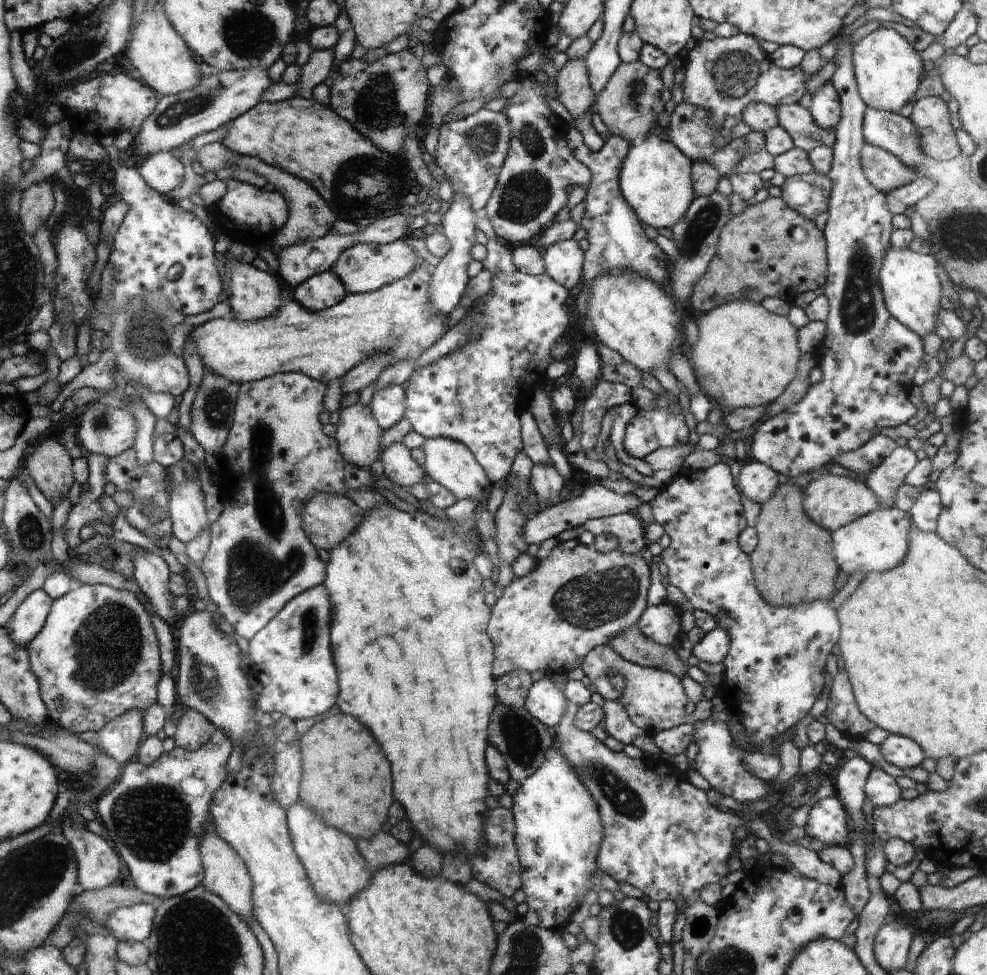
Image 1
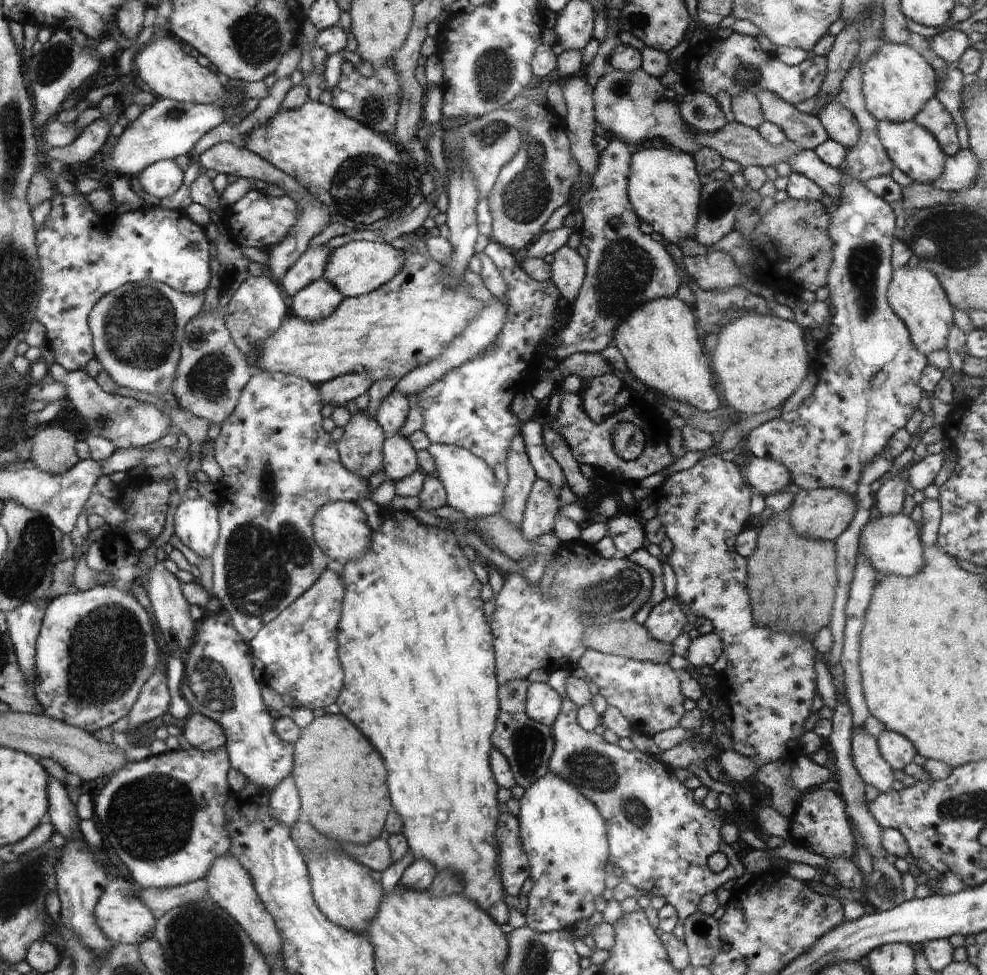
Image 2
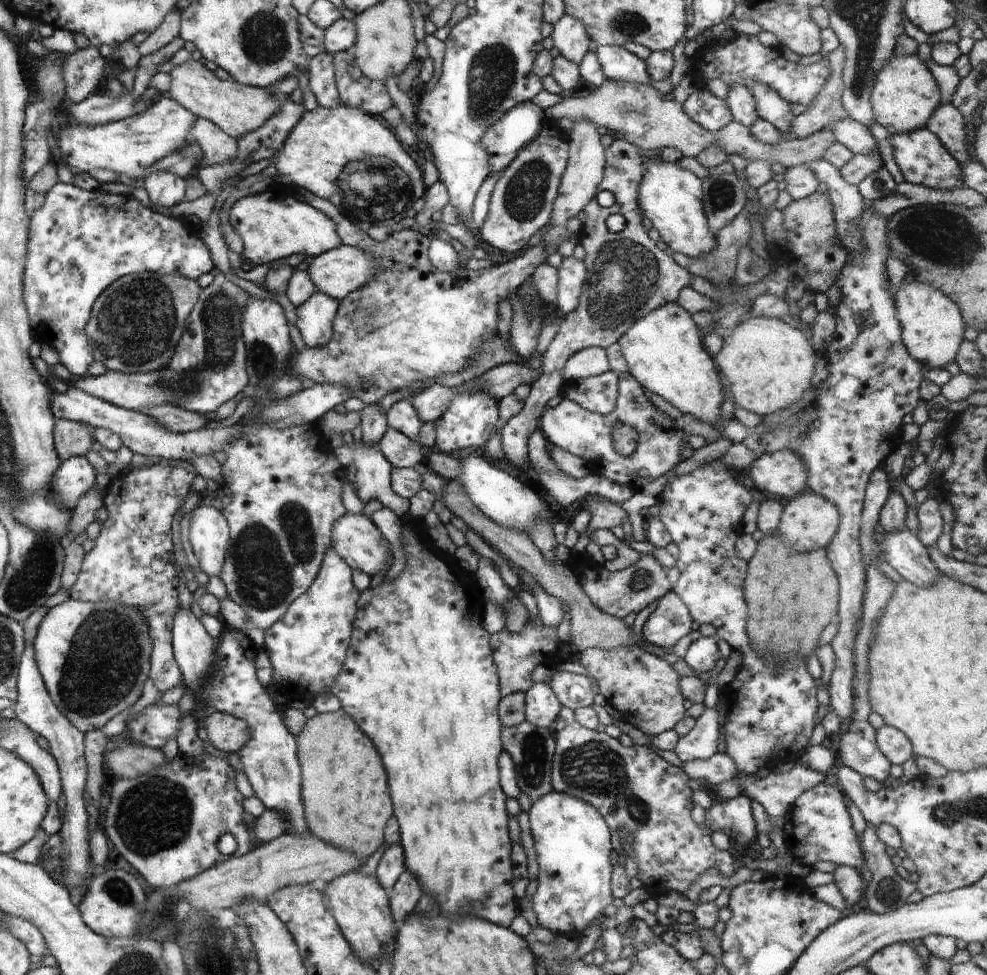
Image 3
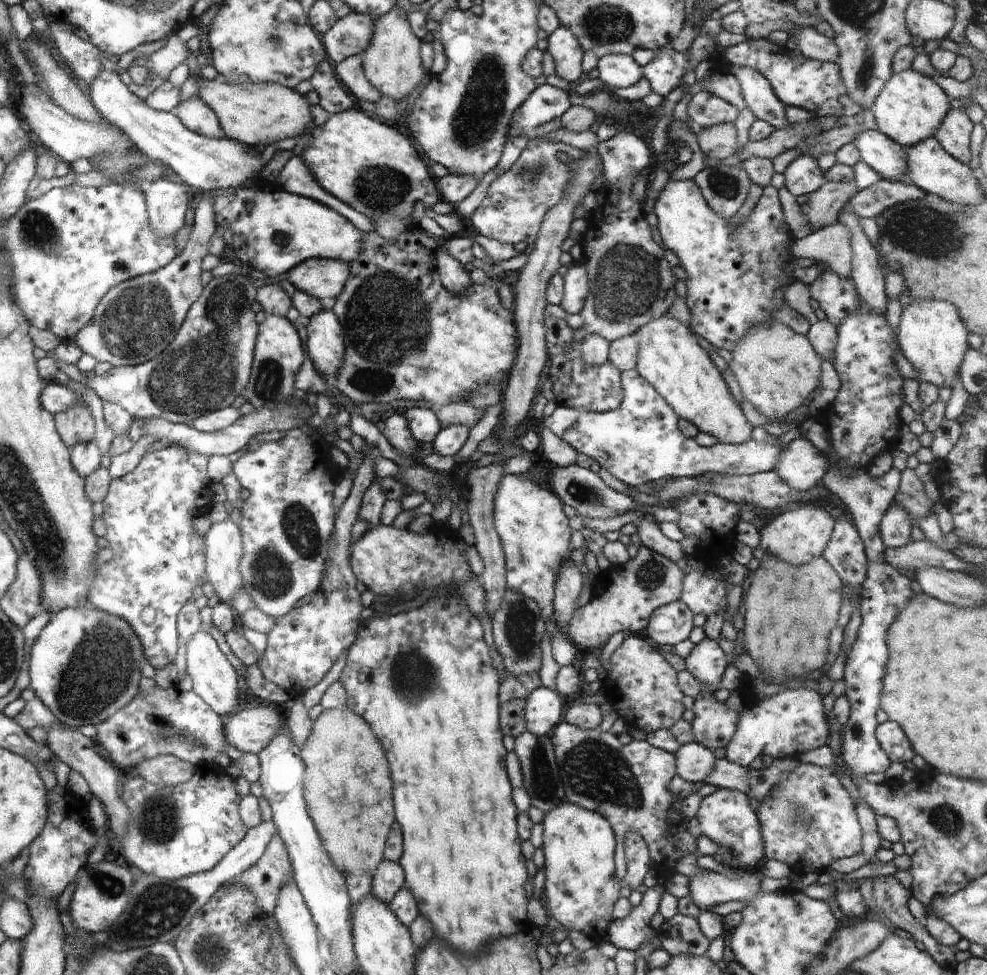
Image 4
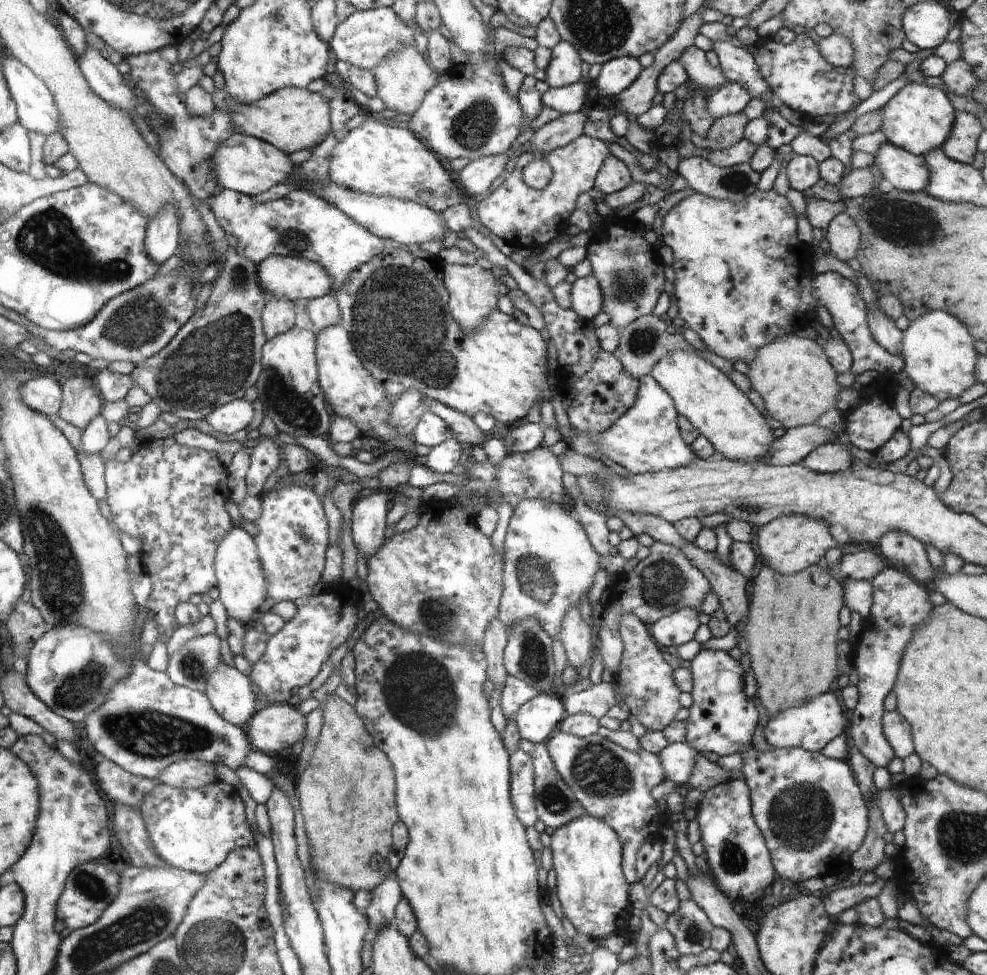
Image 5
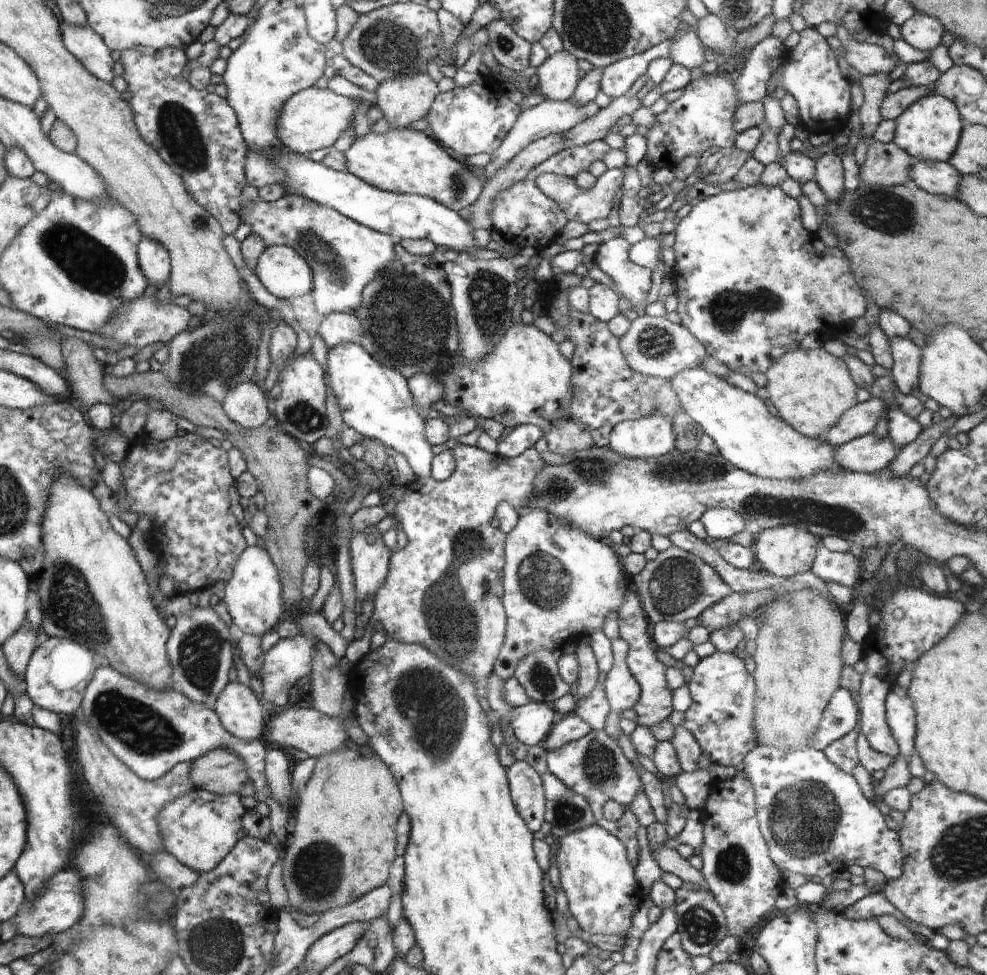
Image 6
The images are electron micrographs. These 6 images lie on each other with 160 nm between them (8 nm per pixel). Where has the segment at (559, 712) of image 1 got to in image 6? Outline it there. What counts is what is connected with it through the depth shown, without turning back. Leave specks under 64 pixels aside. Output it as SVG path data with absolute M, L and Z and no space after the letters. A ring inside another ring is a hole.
M530 701L511 708L505 720L515 737L527 747L541 745L554 724L555 710L552 706Z

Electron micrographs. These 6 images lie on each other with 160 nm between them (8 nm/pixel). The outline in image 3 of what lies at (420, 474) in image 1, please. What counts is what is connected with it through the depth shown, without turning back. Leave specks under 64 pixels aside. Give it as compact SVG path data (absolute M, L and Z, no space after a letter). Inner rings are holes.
M388 428L379 443L381 452L394 468L415 468L424 462L422 447L416 441Z

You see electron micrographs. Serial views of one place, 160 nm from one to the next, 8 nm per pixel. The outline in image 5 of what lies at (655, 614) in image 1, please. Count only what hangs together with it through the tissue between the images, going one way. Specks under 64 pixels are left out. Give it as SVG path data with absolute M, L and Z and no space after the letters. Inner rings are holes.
M683 608L678 612L665 616L652 624L652 636L658 646L670 648L690 642L700 628L698 612L694 609Z

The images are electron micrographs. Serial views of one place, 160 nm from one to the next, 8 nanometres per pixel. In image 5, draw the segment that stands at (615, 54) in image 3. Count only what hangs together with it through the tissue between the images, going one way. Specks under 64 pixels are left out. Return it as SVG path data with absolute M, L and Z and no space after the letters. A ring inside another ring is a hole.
M631 56L618 57L602 65L593 85L598 88L599 96L612 99L626 90L638 78L643 66L637 58Z

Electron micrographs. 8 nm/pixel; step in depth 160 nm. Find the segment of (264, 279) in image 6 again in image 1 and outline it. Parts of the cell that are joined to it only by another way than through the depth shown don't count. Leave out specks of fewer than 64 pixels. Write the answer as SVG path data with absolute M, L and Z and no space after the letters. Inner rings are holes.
M405 238L389 244L358 244L352 246L340 254L332 270L344 282L348 293L359 294L375 292L381 287L402 280L402 278L410 278L414 274L414 270L420 268L422 263L423 260L414 250L414 246L406 243Z

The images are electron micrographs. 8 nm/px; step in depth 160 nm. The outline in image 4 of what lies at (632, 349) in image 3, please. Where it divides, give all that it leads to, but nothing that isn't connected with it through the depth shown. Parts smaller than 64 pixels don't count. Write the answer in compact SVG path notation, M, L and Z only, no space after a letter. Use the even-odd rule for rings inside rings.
M662 316L656 320L650 320L636 330L638 334L638 352L636 352L636 367L639 376L642 376L659 396L666 400L666 404L680 418L692 422L700 432L714 436L718 443L743 444L751 439L753 427L744 416L741 404L732 398L726 382L721 376L721 371L716 368L710 359L710 354L704 351L698 338L692 334L687 324L680 322L678 318Z

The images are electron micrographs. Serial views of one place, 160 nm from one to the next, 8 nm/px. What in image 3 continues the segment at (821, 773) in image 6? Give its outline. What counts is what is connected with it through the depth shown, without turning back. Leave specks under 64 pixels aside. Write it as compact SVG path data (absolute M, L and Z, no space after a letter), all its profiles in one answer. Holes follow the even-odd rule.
M832 781L808 788L788 809L783 834L793 861L813 867L817 861L852 866L860 870L865 859L857 839L847 807L849 802L842 790Z

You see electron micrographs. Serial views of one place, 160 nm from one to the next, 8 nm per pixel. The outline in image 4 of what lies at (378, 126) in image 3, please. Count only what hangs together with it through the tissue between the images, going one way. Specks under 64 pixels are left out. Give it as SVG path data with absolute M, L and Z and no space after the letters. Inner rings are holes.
M354 108L331 115L324 126L312 134L300 158L328 194L372 221L402 204L406 196L414 198L415 205L422 202L425 208L440 201L436 179L407 136L400 134L391 123Z

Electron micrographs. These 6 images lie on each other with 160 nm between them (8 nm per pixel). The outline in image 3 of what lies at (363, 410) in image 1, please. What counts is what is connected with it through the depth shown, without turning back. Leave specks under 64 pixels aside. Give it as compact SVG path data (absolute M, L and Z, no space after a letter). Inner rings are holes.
M364 442L356 444L343 444L340 448L336 449L337 458L341 461L342 465L349 468L354 465L356 468L356 476L354 476L354 487L356 495L362 502L368 503L369 500L378 500L385 508L391 509L399 517L404 517L409 511L409 500L401 498L398 494L394 493L391 486L392 466L385 458L385 454L381 452L379 444L374 446L366 446Z

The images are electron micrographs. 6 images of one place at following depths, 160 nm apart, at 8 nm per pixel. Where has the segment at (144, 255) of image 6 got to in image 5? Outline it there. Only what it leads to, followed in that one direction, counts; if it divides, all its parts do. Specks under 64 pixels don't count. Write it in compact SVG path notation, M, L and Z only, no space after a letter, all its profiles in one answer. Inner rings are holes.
M163 207L156 219L148 222L145 252L159 267L174 256L180 240L180 224L173 207Z

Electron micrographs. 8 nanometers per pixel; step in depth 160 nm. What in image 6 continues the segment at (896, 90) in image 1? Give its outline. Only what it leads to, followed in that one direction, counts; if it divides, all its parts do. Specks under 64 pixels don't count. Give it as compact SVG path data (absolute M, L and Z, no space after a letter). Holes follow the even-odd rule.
M931 92L919 101L911 104L894 121L895 137L893 142L903 148L914 160L947 162L955 154L961 134L963 120L958 108L945 96Z

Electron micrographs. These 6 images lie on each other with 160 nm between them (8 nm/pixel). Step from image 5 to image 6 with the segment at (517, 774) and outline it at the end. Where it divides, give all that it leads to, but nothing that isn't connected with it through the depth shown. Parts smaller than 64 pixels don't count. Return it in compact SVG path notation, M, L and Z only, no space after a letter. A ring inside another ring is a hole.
M525 760L507 768L509 793L526 826L534 833L545 821L545 792L541 776Z

